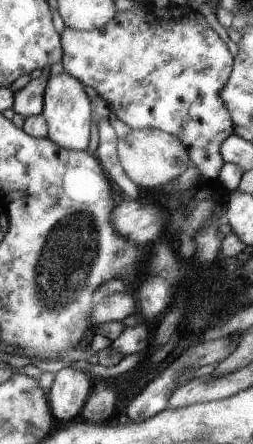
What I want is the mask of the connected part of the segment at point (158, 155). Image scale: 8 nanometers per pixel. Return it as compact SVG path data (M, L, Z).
M146 128L143 130L132 130L125 139L117 141L117 154L120 163L123 165L125 174L141 189L152 189L157 186L172 182L180 174L184 173L190 165L192 165L190 153L188 153L187 146L183 141L175 135L166 133L162 130L155 130L154 128Z

